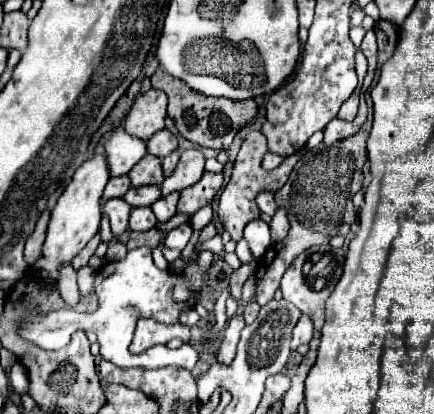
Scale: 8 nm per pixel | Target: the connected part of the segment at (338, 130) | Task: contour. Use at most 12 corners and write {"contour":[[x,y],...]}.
{"contour":[[366,103],[354,121],[332,119],[323,130],[322,143],[313,151],[330,147],[340,139],[354,135],[366,121]]}

